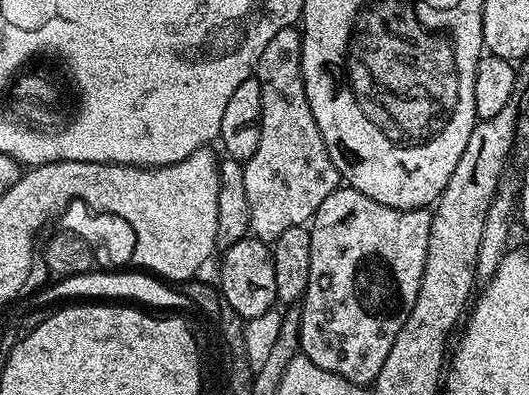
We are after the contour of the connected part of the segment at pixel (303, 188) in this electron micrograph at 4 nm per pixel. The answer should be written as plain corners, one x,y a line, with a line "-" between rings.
296,25
279,28
279,32
271,36
267,48
263,48
263,56
259,56
257,61
255,77
261,85
261,131
259,148
255,148
255,152
243,163
243,184
247,188
252,237
272,244
276,238
283,236
283,232
287,232
287,228
306,225
319,204
323,204
323,200
327,200
331,192
338,190
343,179
323,144
321,129
319,124
315,124
315,116
307,100
301,63
301,32

